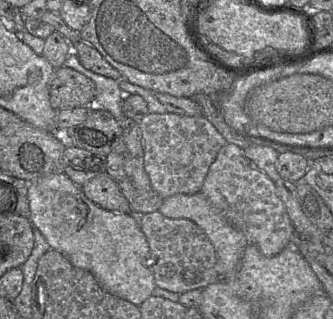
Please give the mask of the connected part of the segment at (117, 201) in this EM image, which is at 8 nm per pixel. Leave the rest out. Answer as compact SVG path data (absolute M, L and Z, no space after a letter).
M106 172L84 183L81 190L88 199L105 210L128 214L131 211L128 200Z

